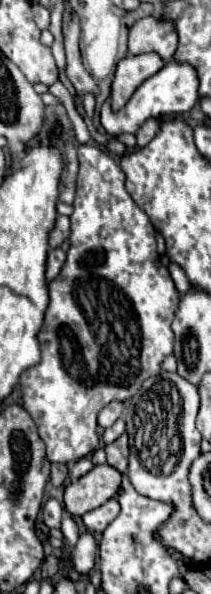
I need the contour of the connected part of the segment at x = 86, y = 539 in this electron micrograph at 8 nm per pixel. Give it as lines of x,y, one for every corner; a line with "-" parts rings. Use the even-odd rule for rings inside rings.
85,532
79,536
77,546
73,548
73,568
79,574
89,574
95,566
95,556
97,556
97,544
91,532

